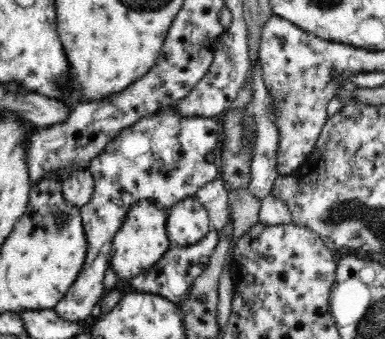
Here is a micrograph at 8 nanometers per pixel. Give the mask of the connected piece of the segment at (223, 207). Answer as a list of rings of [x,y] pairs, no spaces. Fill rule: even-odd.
[[[214,178],[212,181],[202,184],[193,193],[192,197],[196,198],[206,208],[209,215],[210,229],[221,231],[230,221],[229,191],[222,179]]]

